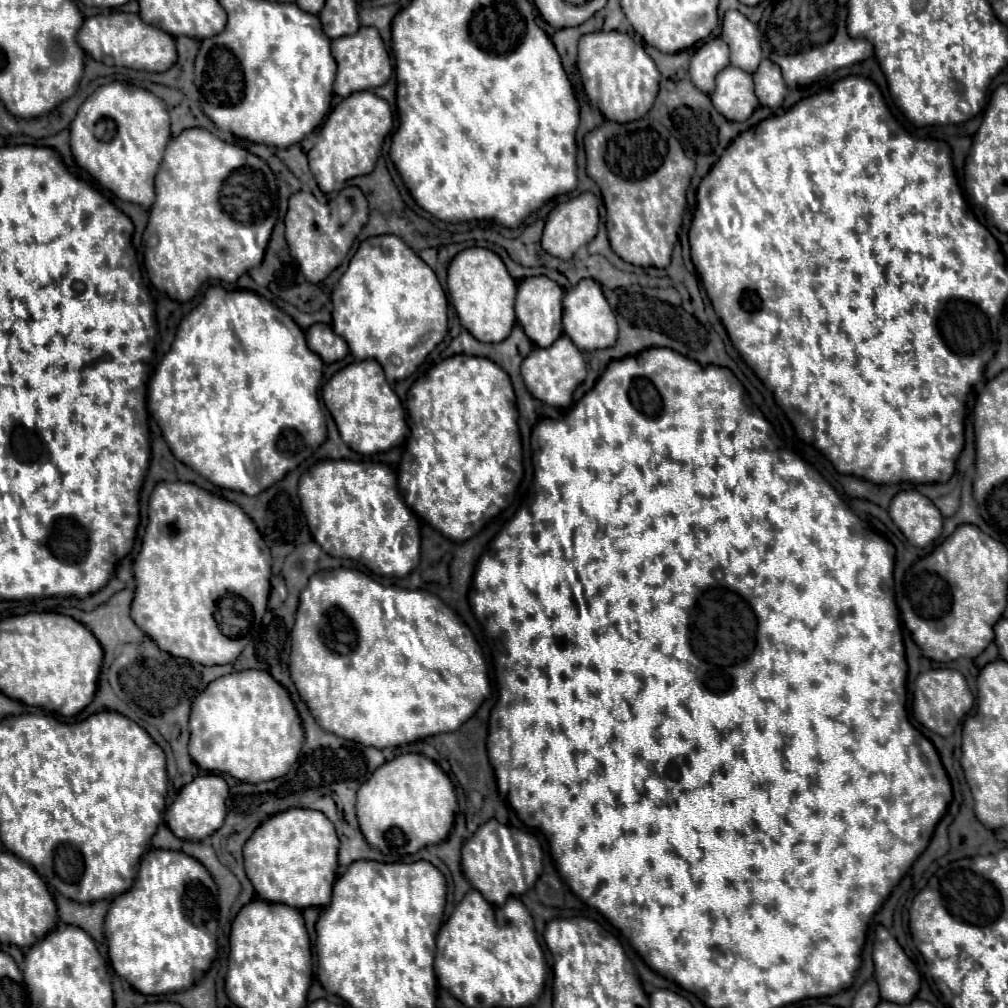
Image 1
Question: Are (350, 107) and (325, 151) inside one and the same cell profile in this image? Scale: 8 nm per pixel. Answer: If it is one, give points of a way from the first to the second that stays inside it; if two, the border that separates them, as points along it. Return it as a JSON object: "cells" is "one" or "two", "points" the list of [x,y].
{"cells":"one","points":[[330,128]]}

